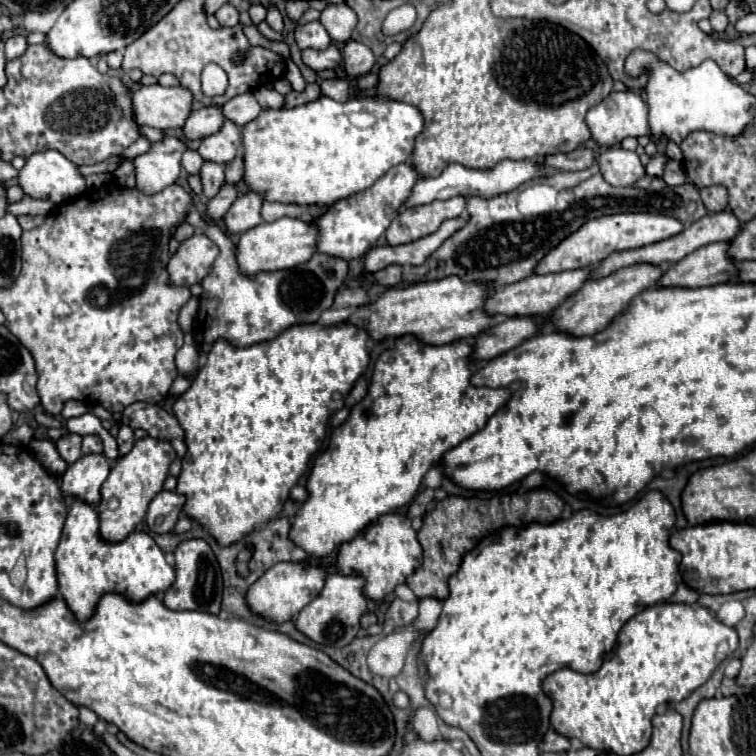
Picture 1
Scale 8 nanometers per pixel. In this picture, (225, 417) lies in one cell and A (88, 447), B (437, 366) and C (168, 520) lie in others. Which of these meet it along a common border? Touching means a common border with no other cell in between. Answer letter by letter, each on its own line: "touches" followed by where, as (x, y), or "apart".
A: apart
B: touches (311, 462)
C: touches (184, 501)

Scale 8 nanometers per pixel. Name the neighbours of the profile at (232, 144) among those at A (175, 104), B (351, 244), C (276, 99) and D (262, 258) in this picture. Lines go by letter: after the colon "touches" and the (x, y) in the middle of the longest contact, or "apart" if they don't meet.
A: apart
B: apart
C: apart
D: apart

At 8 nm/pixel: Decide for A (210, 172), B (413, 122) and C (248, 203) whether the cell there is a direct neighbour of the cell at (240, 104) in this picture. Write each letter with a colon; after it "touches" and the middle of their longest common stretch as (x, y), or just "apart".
A: apart
B: touches (252, 119)
C: apart

